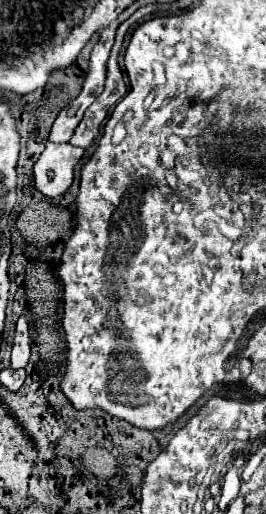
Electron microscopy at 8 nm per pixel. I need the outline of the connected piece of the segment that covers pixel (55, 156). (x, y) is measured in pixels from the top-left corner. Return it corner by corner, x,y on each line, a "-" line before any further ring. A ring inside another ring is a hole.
47,141
45,151
33,165
35,189
49,199
63,195
73,183
73,169
83,157
83,153
83,149
69,143
57,145

